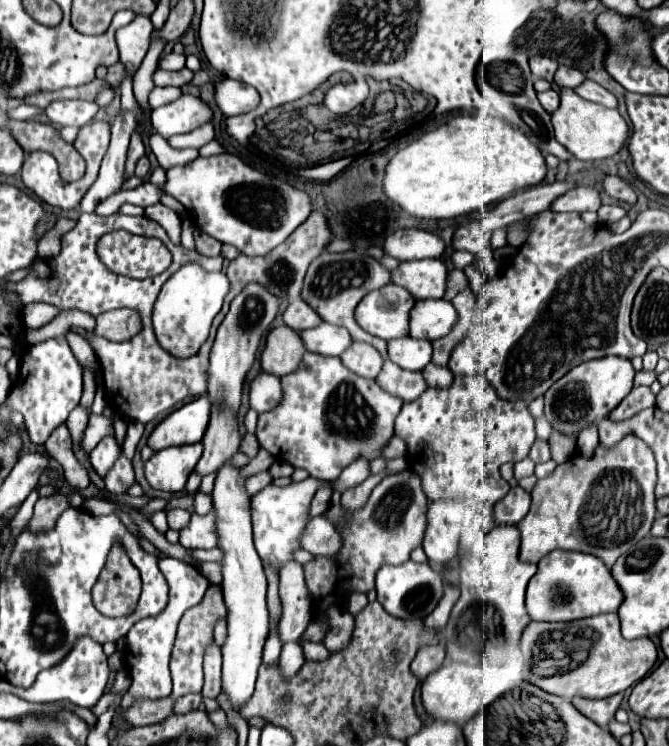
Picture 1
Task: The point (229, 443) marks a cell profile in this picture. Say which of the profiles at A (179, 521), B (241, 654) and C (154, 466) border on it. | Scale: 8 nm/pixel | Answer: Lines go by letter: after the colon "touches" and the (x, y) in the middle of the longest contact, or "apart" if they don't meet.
A: apart
B: touches (222, 464)
C: touches (201, 455)

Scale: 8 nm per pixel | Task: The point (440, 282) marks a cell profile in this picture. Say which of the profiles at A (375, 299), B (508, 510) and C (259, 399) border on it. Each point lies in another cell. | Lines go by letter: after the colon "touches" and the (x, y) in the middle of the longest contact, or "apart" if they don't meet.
A: touches (405, 288)
B: apart
C: apart

